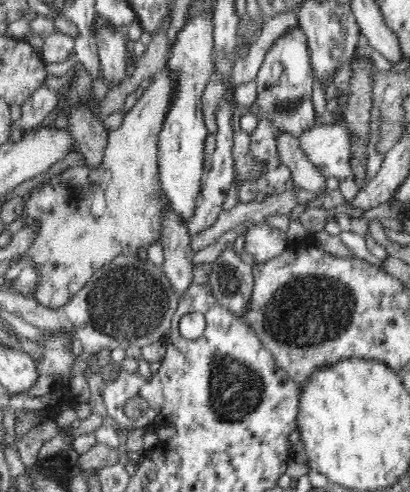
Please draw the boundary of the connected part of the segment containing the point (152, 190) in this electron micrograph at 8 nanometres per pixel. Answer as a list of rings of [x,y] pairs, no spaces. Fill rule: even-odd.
[[[166,66],[154,78],[152,84],[141,93],[136,104],[125,114],[120,126],[109,133],[107,148],[100,168],[86,164],[73,165],[52,176],[49,182],[31,189],[23,196],[21,222],[23,226],[37,224],[36,238],[23,257],[30,257],[38,274],[34,298],[48,308],[60,308],[74,298],[96,270],[114,260],[116,256],[137,257],[140,248],[146,250],[161,240],[162,211],[170,208],[158,178],[158,140],[172,100],[176,94],[175,70]]]

